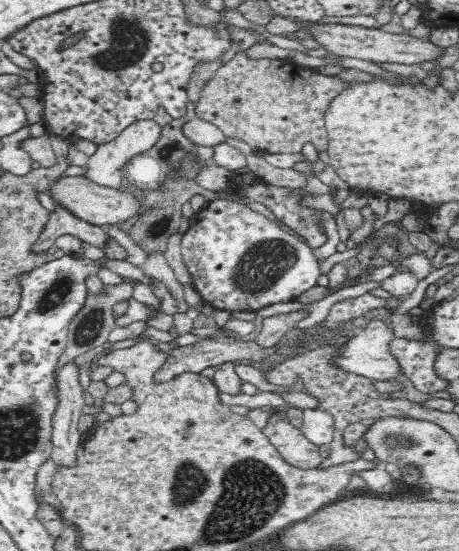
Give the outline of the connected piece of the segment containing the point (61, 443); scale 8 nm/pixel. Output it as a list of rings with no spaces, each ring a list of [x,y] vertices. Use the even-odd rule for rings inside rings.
[[[74,360],[66,361],[62,367],[57,367],[56,378],[58,381],[58,405],[52,416],[52,443],[53,450],[51,460],[62,468],[71,468],[76,465],[78,450],[82,442],[80,441],[81,431],[79,421],[83,414],[82,408],[85,406],[84,389],[79,379],[79,366]]]

